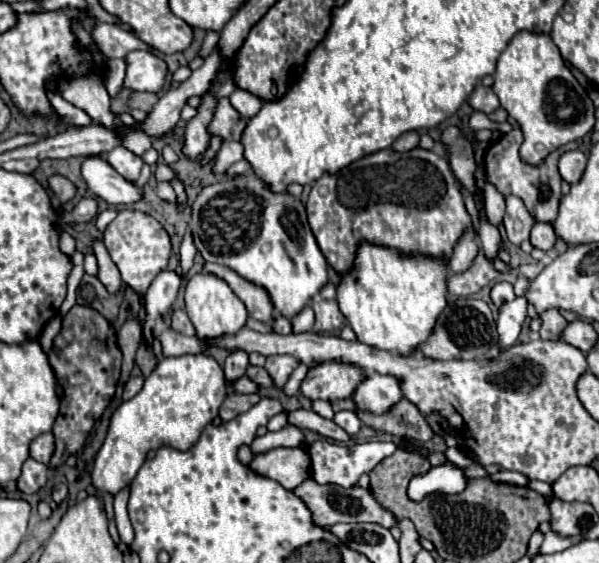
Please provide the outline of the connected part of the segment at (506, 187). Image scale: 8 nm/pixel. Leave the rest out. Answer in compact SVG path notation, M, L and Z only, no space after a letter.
M512 129L510 133L502 135L498 141L494 141L486 153L486 175L488 179L498 187L498 191L502 195L518 195L528 211L534 215L536 221L544 221L544 223L552 223L558 217L558 203L560 203L560 173L558 173L558 159L562 153L578 149L576 143L568 143L566 147L560 147L558 151L550 153L546 157L546 161L542 165L538 165L536 169L530 169L530 165L522 163L520 155L518 155L518 147L522 143L522 131L520 129Z

